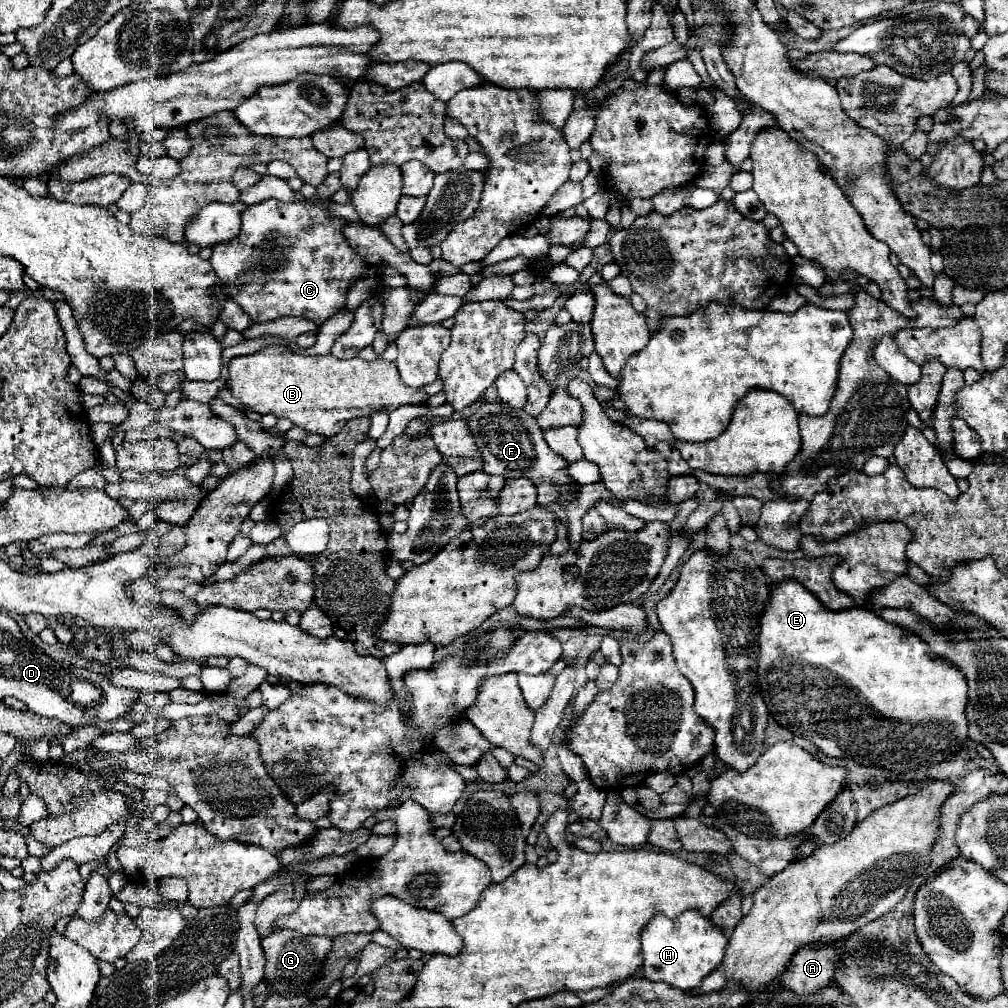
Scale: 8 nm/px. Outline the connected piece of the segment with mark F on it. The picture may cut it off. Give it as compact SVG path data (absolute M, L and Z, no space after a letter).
M482 403L474 415L468 417L468 429L476 439L478 449L484 453L484 471L492 475L506 475L516 479L520 475L532 479L538 489L538 505L570 505L578 499L578 483L568 475L568 463L556 455L542 437L542 429L532 415L524 409L508 407L506 403Z

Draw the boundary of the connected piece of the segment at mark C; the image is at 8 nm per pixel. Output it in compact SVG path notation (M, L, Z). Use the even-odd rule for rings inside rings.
M268 199L248 207L242 213L242 233L236 239L214 245L210 263L224 285L224 293L234 303L238 303L256 323L274 321L280 317L304 317L316 325L322 325L344 307L348 289L368 269L362 257L346 243L342 235L346 221L328 219L326 203L328 201L282 205L276 199Z

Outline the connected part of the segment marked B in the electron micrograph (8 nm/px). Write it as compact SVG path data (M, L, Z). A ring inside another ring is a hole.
M272 345L266 347L264 351L256 355L246 355L246 357L234 357L230 361L230 373L228 373L228 389L232 391L234 397L244 401L248 409L260 413L260 415L276 415L276 417L286 417L294 421L296 427L302 427L308 433L316 433L322 437L332 437L336 435L350 419L356 417L370 417L372 413L378 411L394 411L402 405L426 405L430 395L424 389L412 389L406 387L398 375L396 363L384 361L382 357L374 361L364 361L362 357L354 359L336 359L334 355L314 355L314 357L302 357L290 353L282 345Z

